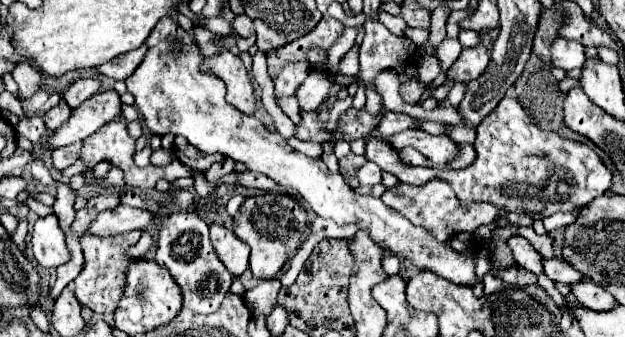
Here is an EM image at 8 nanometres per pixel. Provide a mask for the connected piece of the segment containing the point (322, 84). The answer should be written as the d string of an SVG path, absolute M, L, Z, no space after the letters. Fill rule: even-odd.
M312 70L312 74L300 84L296 90L296 100L300 110L316 110L322 100L328 96L328 90L332 88L332 80L328 80L324 74Z

